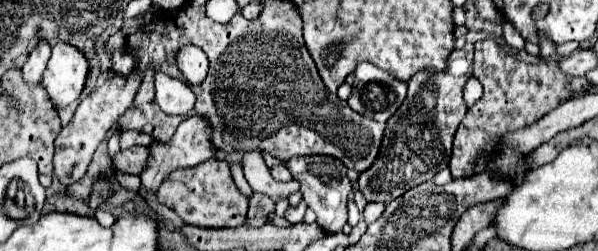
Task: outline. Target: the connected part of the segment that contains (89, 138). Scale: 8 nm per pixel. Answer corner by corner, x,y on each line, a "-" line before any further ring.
132,69
128,79
112,77
94,93
90,93
76,109
72,121
58,133
56,137
56,153
54,153
54,175
64,187
74,185
84,177
96,147
102,143
106,133
116,125
120,115
126,111
126,101
132,101
138,93
138,69

